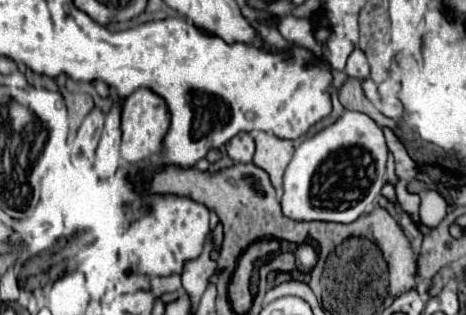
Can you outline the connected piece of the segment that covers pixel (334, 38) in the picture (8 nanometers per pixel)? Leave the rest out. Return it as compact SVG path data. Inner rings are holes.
M335 31L335 33L331 35L331 39L325 43L325 47L327 47L329 53L331 53L331 65L333 65L333 69L335 69L335 71L343 71L349 55L351 55L353 49L355 49L355 43L351 43L347 37L343 37L343 33Z

